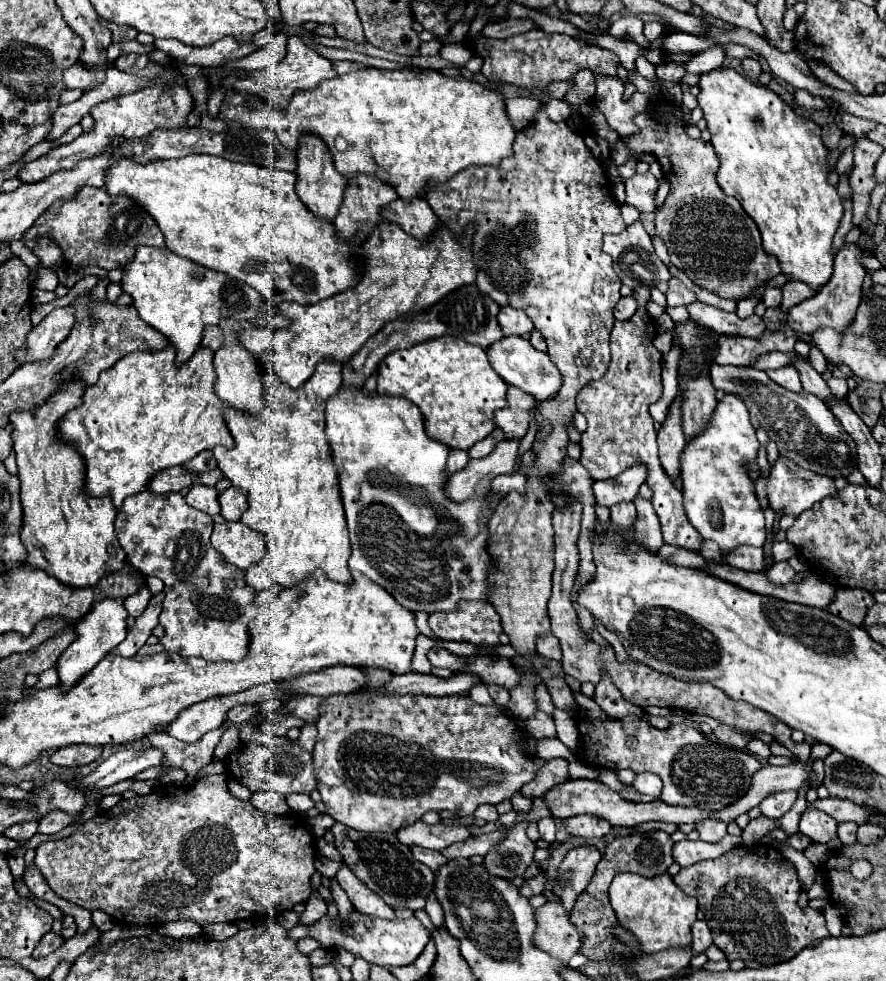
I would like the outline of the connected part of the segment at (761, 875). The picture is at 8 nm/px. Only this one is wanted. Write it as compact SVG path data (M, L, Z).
M740 845L718 859L680 869L674 883L698 899L698 907L704 909L712 929L714 945L724 951L728 961L754 959L760 965L776 965L830 935L822 911L798 907L802 887L796 867L780 851L776 853L774 845Z

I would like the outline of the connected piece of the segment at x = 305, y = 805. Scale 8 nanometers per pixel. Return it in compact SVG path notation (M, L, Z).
M286 795L286 801L292 811L308 811L314 807L314 801L310 795Z

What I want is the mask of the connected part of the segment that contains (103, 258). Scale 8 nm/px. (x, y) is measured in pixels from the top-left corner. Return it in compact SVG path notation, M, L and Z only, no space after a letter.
M84 187L70 201L63 201L49 208L28 229L22 237L22 243L32 249L40 235L48 235L56 239L56 243L64 249L64 259L76 267L96 265L106 271L120 267L122 263L132 261L138 245L154 245L164 247L164 235L158 225L152 221L148 211L144 211L130 197L110 197L106 189Z

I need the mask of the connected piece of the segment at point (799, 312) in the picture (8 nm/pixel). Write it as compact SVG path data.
M844 245L834 259L834 273L832 273L832 279L828 281L828 285L824 285L824 289L820 289L812 299L806 299L800 305L794 305L788 311L790 329L794 333L812 335L816 329L830 327L830 329L836 329L838 333L844 333L844 329L848 329L848 325L852 323L852 317L856 317L856 309L862 301L860 287L862 287L864 275L866 275L866 271L860 265L858 245Z

